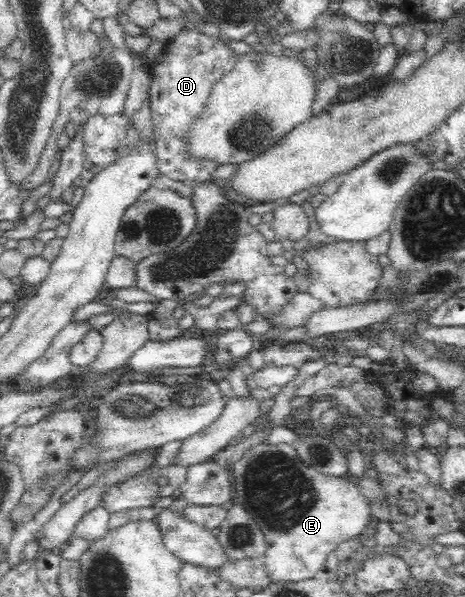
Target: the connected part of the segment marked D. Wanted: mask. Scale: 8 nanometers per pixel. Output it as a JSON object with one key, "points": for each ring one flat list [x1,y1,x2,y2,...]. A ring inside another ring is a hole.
{"points":[[183,30,167,44,161,62,151,65,149,74,150,117,152,118,155,138,157,140,158,169,160,174,194,185,211,181,210,173,217,168,217,163,199,162,185,159,179,154,181,137,187,133,188,126,195,116,203,110,212,86,235,68,237,56,216,36,207,36,196,30]]}

